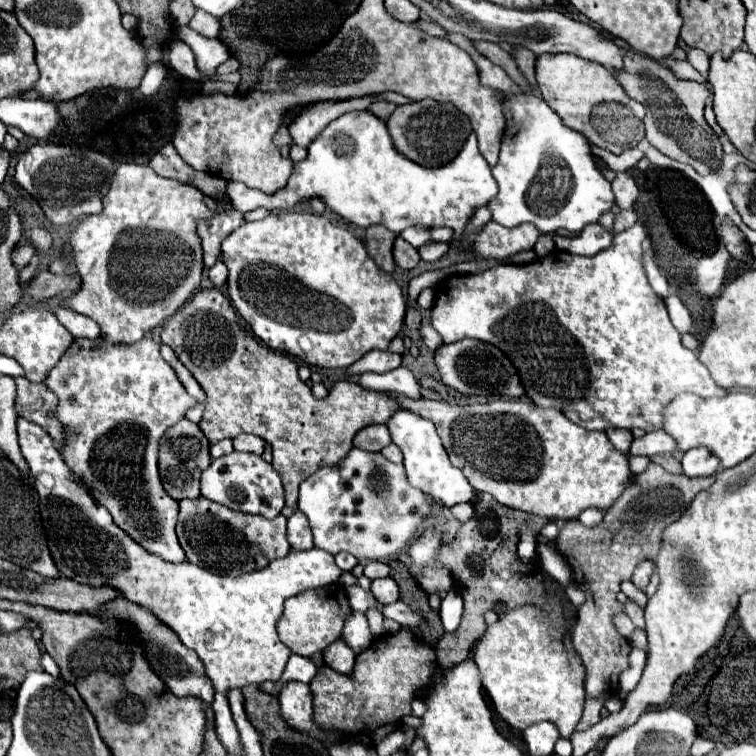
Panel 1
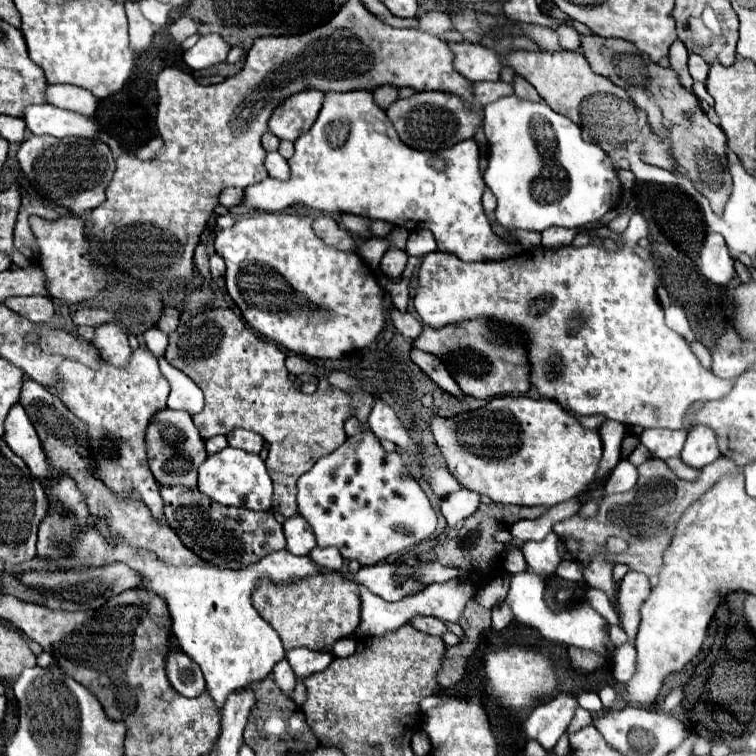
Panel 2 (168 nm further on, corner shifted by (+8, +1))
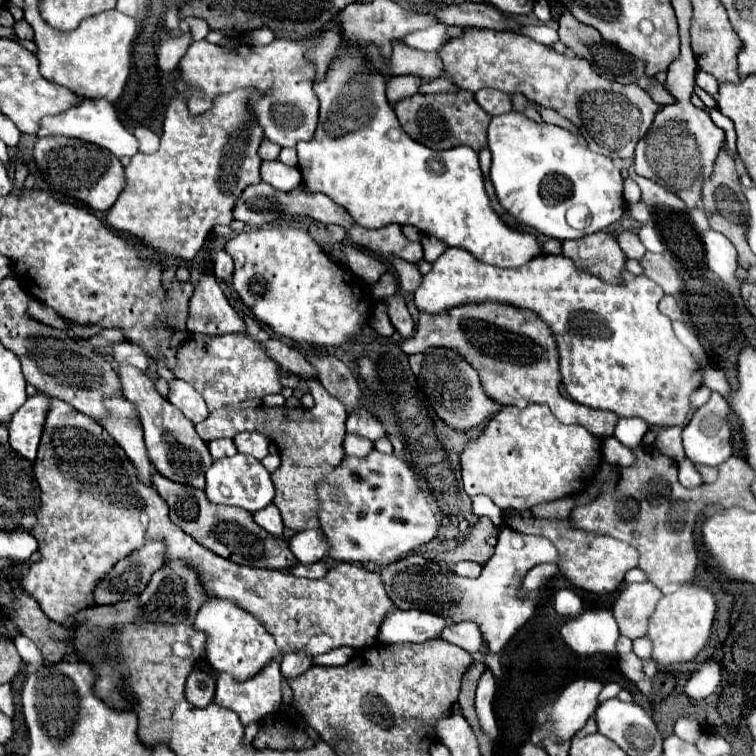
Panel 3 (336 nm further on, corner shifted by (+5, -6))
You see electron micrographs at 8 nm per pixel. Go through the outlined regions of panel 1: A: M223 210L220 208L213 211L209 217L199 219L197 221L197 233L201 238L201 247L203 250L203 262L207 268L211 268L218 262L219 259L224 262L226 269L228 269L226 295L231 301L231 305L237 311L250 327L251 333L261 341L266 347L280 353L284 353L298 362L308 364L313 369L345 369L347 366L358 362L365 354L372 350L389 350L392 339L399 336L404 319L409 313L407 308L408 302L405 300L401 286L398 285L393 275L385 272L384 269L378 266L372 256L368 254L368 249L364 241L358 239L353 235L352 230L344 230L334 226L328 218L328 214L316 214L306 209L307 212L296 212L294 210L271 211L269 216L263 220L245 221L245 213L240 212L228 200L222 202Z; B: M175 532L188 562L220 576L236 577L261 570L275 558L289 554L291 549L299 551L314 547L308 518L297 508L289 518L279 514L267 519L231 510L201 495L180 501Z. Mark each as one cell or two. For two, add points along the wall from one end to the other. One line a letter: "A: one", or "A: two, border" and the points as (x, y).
A: two, border (244, 220), (221, 242), (221, 258)
B: two, border (287, 518), (286, 539), (291, 548)

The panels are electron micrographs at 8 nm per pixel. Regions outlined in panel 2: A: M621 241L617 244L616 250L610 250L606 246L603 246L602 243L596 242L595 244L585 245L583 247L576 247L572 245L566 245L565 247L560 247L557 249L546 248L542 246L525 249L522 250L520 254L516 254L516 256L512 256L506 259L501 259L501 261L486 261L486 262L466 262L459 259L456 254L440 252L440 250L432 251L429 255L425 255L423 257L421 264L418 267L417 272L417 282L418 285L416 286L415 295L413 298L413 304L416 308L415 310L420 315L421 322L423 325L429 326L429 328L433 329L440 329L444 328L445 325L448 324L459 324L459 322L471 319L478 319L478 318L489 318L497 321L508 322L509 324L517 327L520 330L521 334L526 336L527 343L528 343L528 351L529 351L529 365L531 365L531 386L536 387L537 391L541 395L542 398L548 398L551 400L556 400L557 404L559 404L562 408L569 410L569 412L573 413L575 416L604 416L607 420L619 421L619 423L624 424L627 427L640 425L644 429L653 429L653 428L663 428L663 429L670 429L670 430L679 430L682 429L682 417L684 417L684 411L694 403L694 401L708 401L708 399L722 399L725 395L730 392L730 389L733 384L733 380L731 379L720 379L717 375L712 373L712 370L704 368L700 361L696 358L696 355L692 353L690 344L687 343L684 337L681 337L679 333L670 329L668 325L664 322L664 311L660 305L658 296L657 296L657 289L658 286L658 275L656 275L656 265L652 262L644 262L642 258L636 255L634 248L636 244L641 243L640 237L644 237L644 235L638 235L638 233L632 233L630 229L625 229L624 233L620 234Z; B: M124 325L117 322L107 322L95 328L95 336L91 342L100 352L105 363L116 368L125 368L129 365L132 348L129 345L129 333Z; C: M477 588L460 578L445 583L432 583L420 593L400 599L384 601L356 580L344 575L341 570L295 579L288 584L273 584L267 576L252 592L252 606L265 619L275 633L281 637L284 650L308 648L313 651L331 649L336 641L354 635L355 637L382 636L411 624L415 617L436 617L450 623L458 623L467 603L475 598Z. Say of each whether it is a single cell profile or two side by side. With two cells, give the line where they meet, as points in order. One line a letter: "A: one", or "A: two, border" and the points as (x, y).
A: one
B: one
C: two, border (359, 586), (360, 620), (354, 634)

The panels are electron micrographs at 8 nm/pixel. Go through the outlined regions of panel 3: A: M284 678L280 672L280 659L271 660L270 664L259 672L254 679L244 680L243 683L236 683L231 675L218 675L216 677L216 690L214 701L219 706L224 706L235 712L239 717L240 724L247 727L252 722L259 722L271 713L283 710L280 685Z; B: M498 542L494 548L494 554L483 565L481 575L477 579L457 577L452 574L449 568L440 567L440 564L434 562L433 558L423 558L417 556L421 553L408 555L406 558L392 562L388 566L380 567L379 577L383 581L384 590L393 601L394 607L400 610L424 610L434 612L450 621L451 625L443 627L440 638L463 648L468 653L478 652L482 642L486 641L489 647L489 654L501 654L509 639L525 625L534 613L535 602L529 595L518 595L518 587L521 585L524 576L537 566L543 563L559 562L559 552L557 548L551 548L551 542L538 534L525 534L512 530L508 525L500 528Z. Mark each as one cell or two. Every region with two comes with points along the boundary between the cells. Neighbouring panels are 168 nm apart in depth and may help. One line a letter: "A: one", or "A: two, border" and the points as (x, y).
A: one
B: two, border (451, 624), (472, 619), (480, 629), (484, 640)

